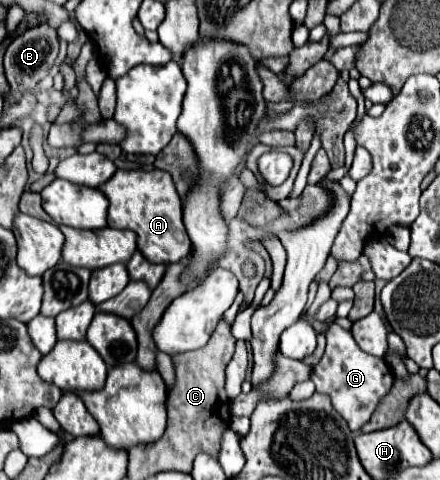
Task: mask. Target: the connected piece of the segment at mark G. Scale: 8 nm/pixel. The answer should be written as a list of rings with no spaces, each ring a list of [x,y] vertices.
[[[331,323],[327,329],[325,355],[313,367],[311,381],[315,383],[317,393],[329,395],[333,409],[349,423],[351,431],[359,431],[361,425],[369,421],[379,399],[389,391],[389,385],[393,385],[393,373],[385,359],[363,353],[363,349],[357,345],[357,341],[347,329],[339,327],[337,323]]]

